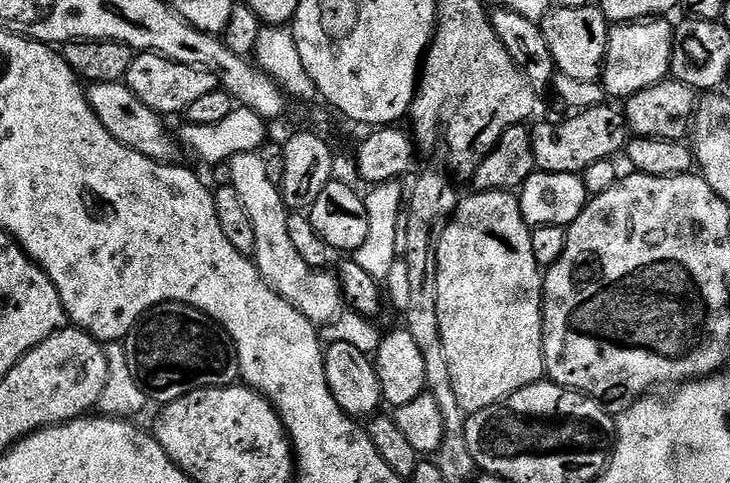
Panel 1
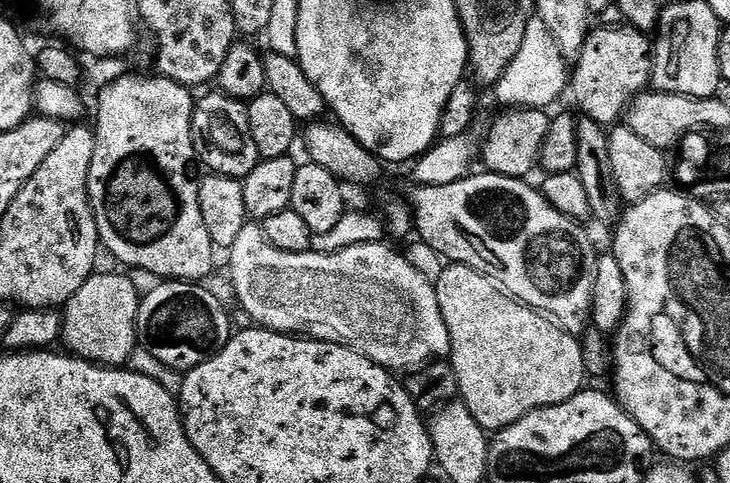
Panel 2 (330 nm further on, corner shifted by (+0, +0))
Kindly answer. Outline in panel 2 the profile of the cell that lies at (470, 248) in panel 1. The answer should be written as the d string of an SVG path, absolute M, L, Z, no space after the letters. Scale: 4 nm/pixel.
M449 263L443 269L441 277L435 282L436 293L438 294L438 310L442 310L442 318L446 322L446 330L450 334L450 365L456 372L457 386L459 388L459 399L470 410L470 414L474 414L474 422L478 422L478 426L482 426L484 431L489 434L495 434L502 431L506 426L510 426L514 422L521 420L526 414L530 414L539 408L546 406L554 406L566 402L570 398L574 398L585 387L584 384L584 348L579 344L577 337L573 333L567 332L566 329L560 327L555 319L549 318L545 313L537 312L534 308L529 308L527 304L521 304L519 300L515 300L509 296L507 292L496 287L492 281L487 280L482 274L478 274L478 270L474 270L465 264Z

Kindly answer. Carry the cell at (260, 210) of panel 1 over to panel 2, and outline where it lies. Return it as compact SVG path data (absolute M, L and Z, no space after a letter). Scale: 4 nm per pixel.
M249 222L227 253L228 268L232 271L232 288L240 304L253 316L261 328L285 334L299 334L313 340L343 342L366 358L393 373L401 374L407 368L420 370L447 357L452 351L450 334L438 310L435 283L414 270L403 251L387 248L387 243L350 246L336 253L303 252L290 254L270 246L259 223Z

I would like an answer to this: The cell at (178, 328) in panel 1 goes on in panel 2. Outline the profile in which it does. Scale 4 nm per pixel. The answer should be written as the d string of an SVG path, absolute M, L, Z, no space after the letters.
M160 282L157 288L152 288L149 292L143 293L136 319L136 343L139 347L145 348L158 362L178 370L182 374L187 374L193 368L202 366L211 356L221 352L228 341L234 335L232 320L228 317L228 312L224 309L224 304L211 292L204 288L200 282Z

